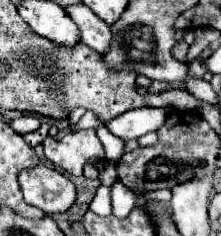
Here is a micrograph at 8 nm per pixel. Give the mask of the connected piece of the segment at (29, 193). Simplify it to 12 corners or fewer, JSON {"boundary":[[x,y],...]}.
{"boundary":[[45,165],[25,169],[19,185],[25,203],[45,215],[65,213],[75,185]]}

